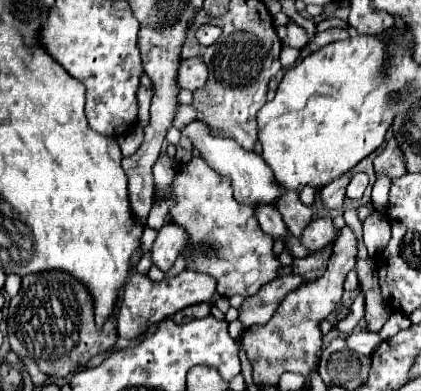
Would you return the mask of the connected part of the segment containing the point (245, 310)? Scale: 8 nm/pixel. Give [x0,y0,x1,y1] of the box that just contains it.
[238,273,302,327]

